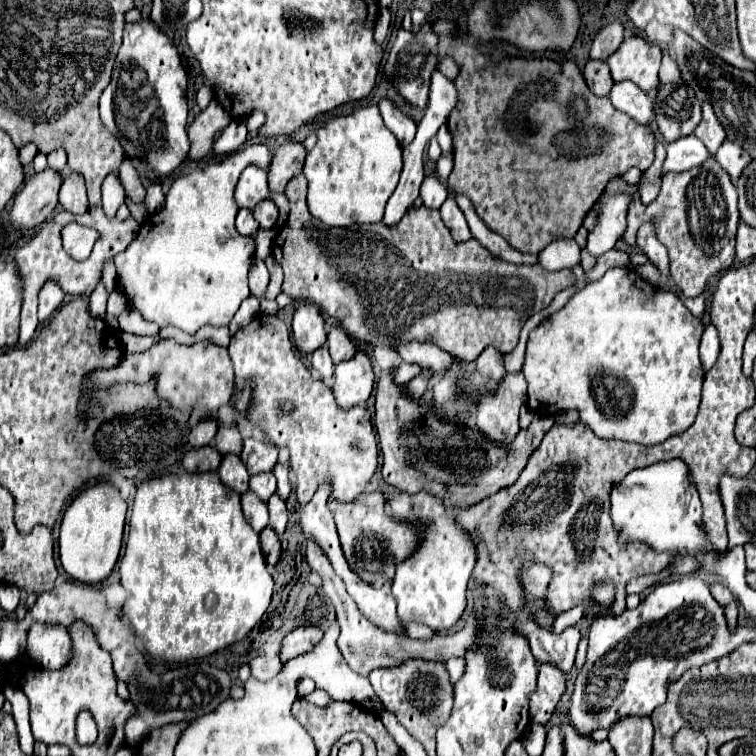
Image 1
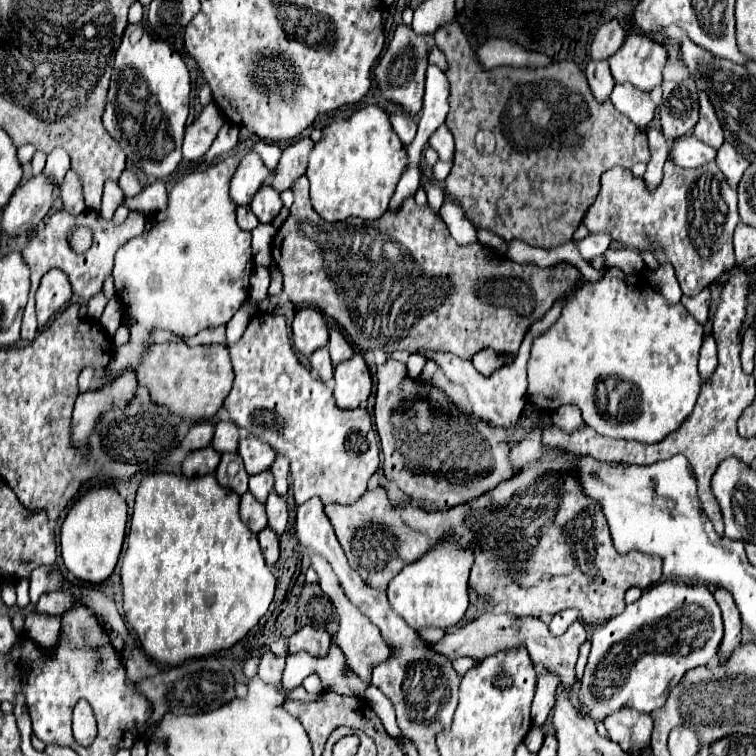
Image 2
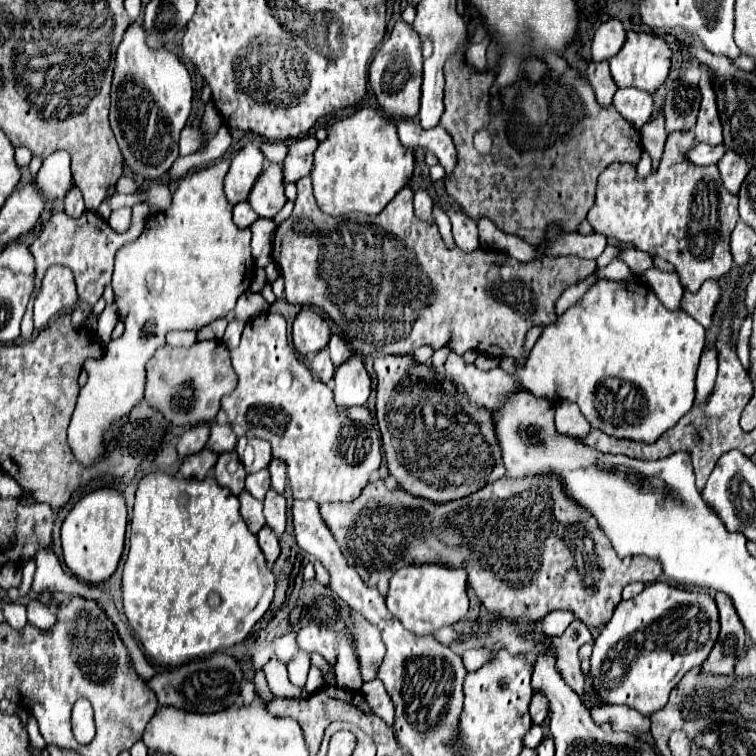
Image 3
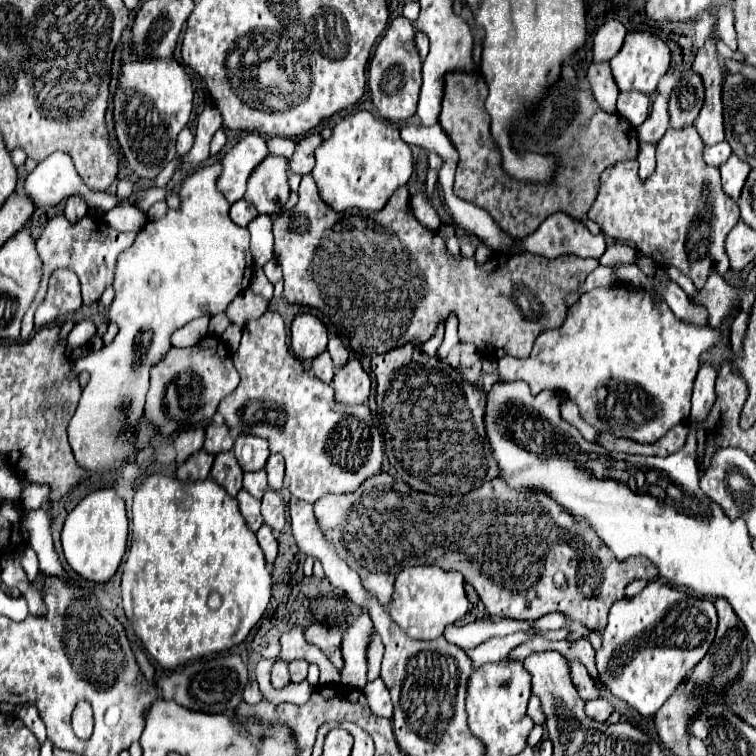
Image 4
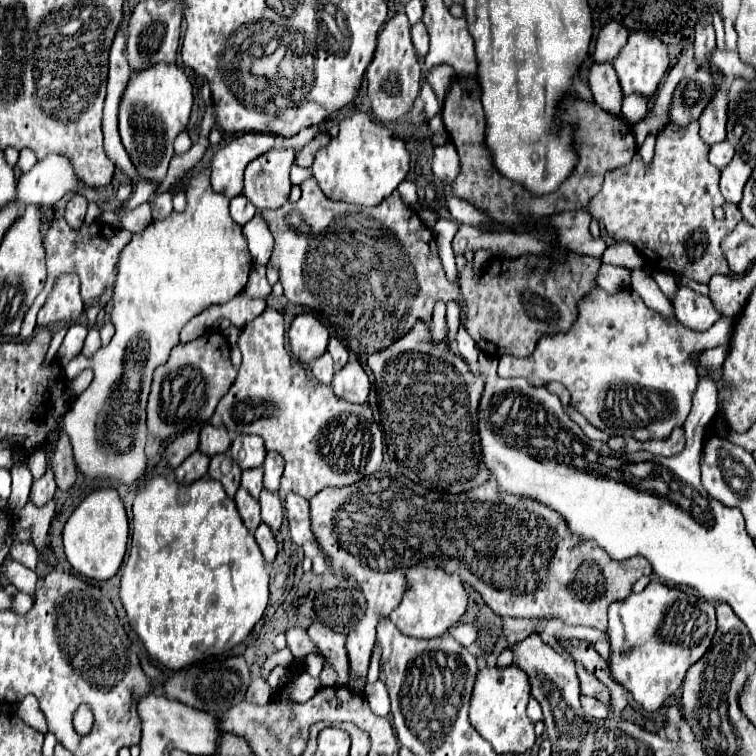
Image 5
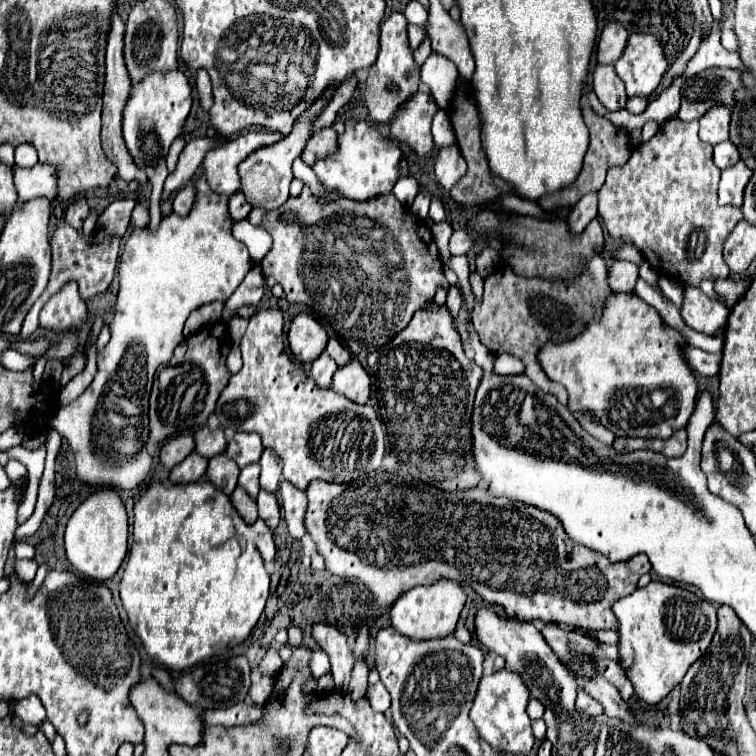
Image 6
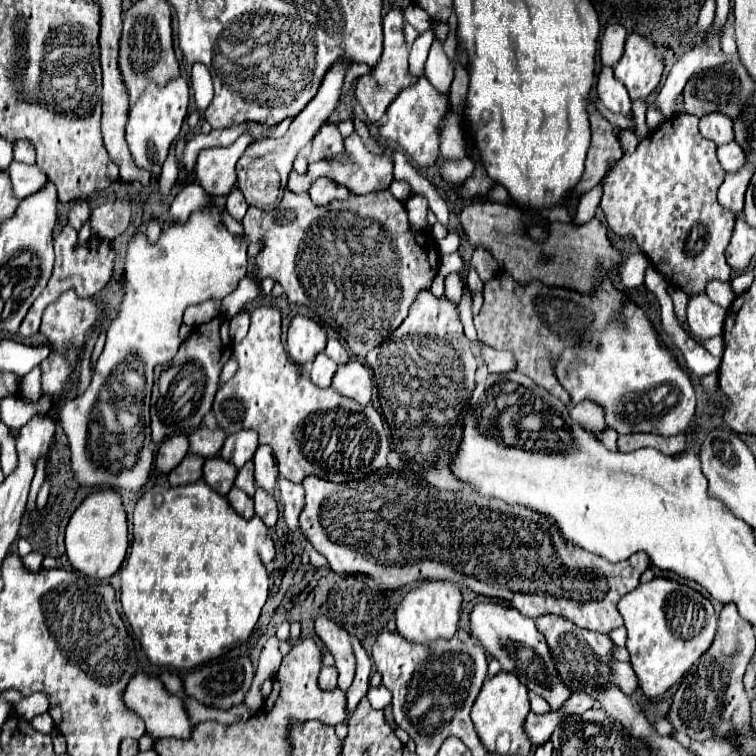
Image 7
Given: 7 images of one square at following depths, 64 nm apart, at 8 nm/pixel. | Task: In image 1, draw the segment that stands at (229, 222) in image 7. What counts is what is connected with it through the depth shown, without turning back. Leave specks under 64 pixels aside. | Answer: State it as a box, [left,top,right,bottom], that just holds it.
[254,230,276,260]

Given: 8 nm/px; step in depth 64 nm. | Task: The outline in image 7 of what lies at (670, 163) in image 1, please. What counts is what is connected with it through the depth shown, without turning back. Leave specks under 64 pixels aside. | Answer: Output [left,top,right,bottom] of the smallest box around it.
[718,142,746,172]

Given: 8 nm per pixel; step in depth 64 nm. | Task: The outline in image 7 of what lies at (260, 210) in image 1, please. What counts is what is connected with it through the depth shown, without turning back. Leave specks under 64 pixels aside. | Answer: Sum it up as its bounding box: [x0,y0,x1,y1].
[236,58,350,210]

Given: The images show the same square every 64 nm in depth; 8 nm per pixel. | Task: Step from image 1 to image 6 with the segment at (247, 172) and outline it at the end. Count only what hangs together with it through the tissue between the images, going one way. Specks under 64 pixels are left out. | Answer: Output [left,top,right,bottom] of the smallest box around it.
[202,132,282,196]

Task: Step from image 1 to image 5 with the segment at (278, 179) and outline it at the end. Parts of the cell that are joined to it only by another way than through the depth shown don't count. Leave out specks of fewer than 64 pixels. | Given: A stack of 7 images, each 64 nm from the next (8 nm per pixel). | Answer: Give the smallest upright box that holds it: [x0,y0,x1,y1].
[296,132,330,166]

